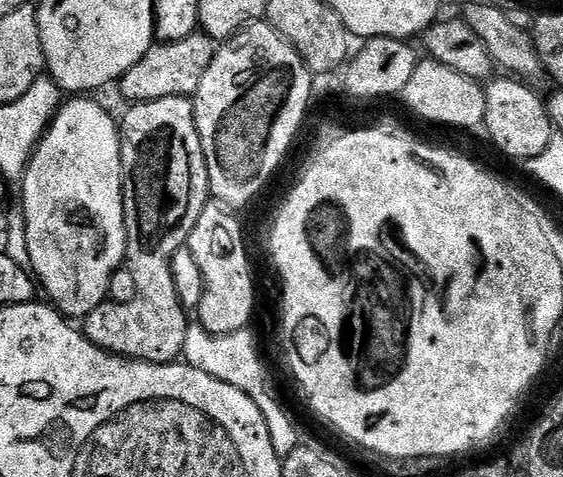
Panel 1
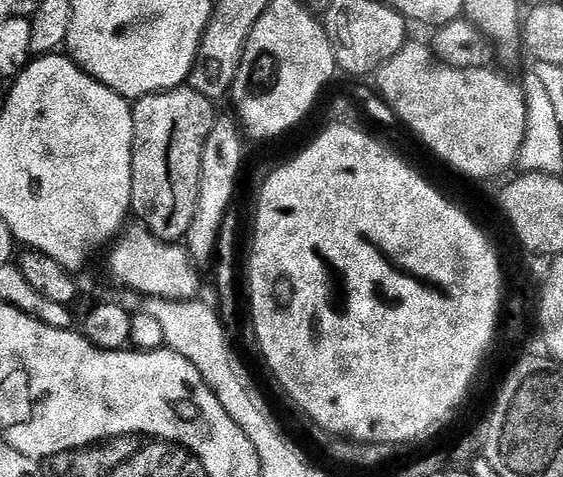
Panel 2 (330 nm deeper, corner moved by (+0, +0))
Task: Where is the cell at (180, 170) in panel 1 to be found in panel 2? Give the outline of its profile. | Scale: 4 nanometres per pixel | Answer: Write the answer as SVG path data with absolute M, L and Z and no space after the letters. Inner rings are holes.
M187 86L172 88L168 92L155 92L153 96L144 96L132 104L132 117L134 118L134 142L132 143L132 211L131 215L139 223L150 230L159 240L167 244L174 244L183 241L190 230L190 222L194 222L194 210L198 202L198 190L200 189L200 167L202 166L202 150L206 146L206 138L214 126L218 115L217 105L207 100L202 94Z

